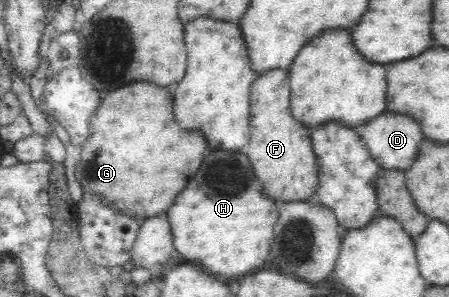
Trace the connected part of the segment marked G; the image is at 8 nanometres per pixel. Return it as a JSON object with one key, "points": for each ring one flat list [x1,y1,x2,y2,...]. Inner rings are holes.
{"points":[[128,84,105,95,95,113,88,118,88,134,78,146,80,156,74,164,74,180,85,196,93,198,98,205,104,205,104,209,118,217,139,222,160,217,176,202,176,196,194,179,202,166,202,154,206,152,204,142,200,142,200,138,192,138,192,134,180,134,176,130,172,100,166,92,168,88,160,94,158,88]]}

